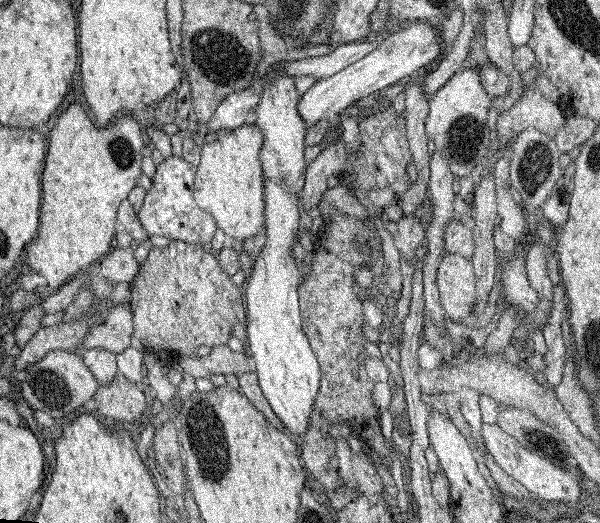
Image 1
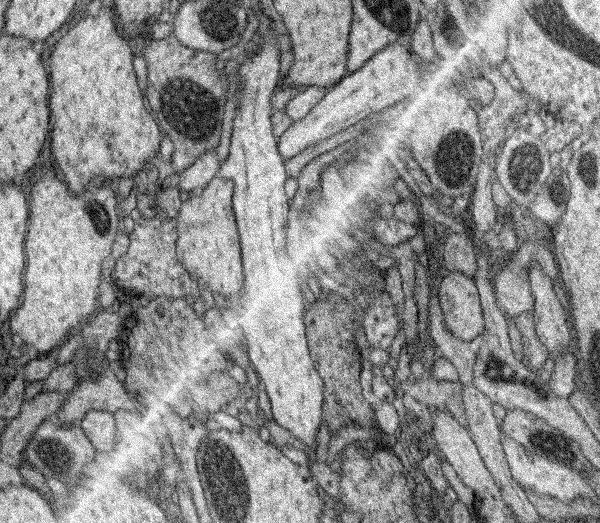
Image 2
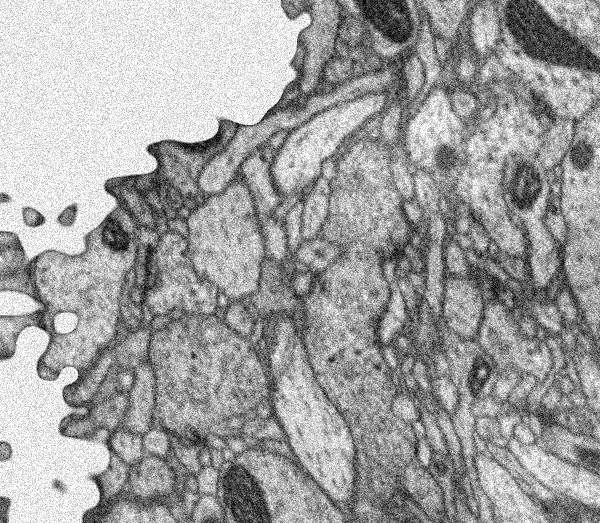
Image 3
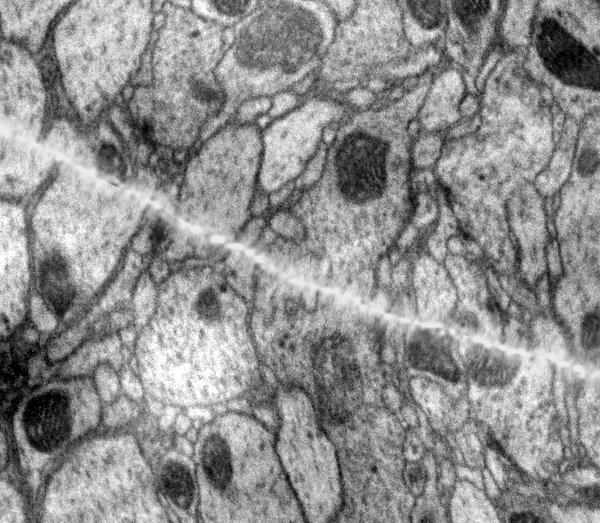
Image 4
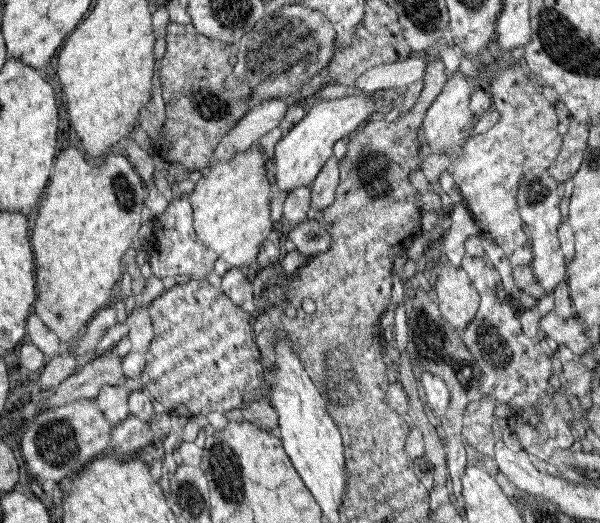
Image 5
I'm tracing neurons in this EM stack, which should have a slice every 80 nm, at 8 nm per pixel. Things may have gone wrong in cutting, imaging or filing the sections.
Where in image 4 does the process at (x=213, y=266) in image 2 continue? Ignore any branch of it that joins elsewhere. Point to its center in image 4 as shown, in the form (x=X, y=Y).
(x=220, y=177)

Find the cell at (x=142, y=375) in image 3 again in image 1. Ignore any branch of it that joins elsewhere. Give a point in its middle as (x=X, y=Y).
(x=113, y=332)

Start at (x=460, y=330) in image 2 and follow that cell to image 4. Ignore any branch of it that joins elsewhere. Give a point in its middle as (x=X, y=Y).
(x=436, y=294)

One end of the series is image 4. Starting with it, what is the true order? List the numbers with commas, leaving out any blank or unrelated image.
4, 5, 3, 1, 2

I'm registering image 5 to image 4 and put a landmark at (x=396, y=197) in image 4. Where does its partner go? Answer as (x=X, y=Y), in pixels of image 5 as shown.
(x=413, y=202)

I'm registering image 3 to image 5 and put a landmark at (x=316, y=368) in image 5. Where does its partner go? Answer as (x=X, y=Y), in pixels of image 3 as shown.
(x=329, y=384)

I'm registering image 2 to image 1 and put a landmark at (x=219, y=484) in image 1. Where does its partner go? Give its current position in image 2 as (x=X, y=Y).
(x=242, y=518)

